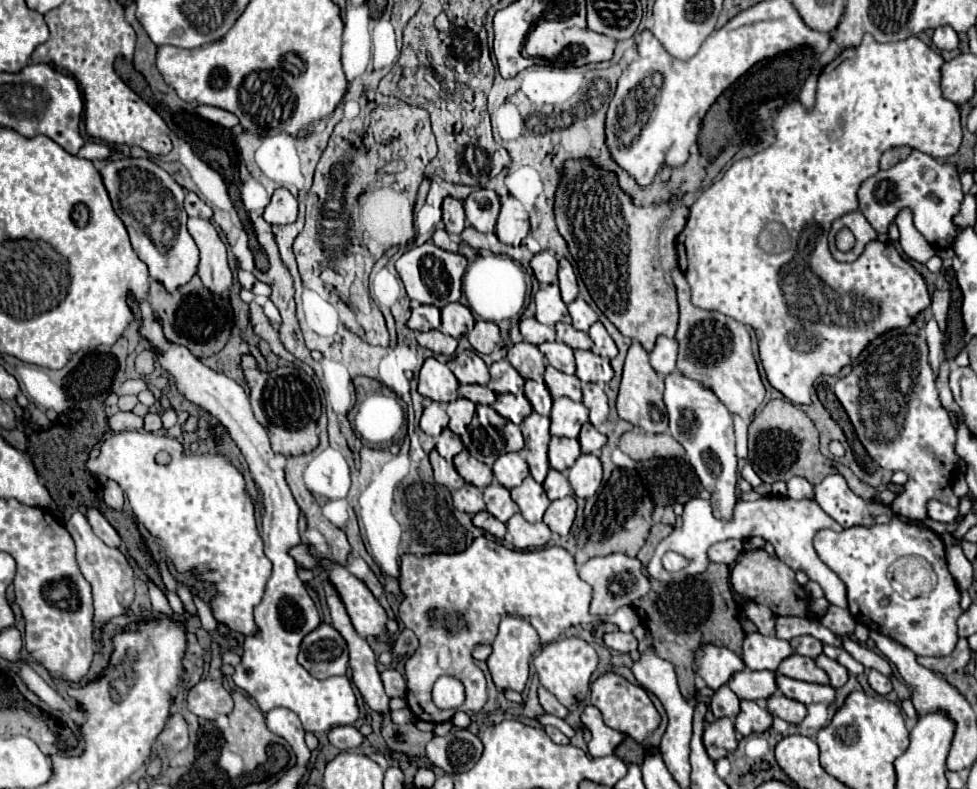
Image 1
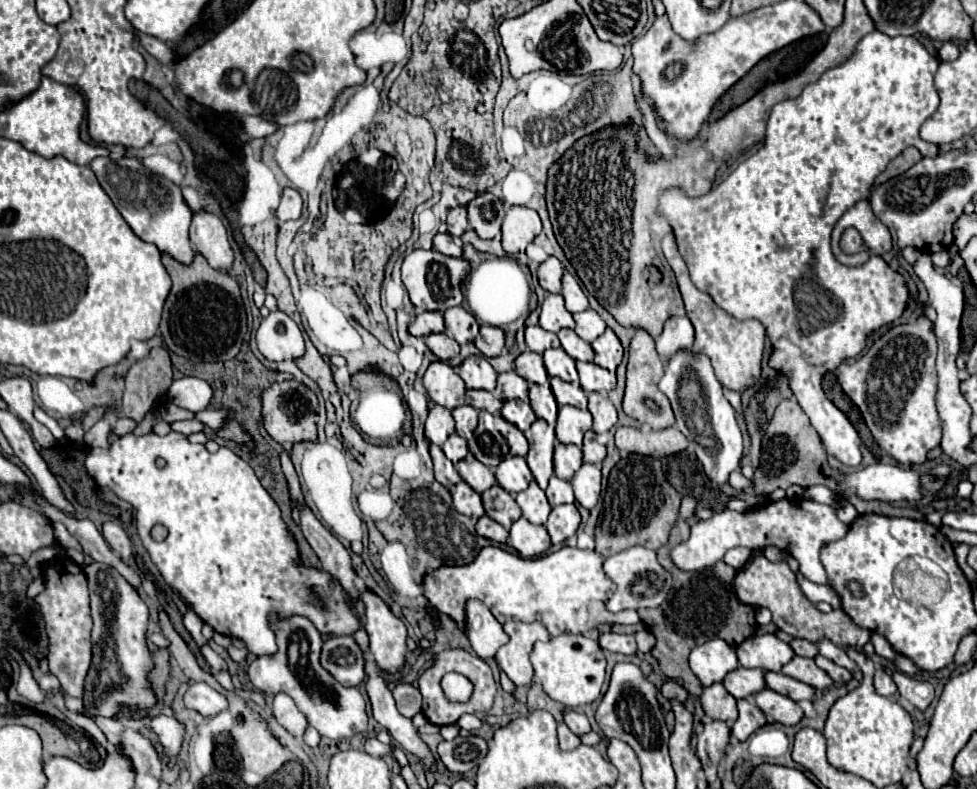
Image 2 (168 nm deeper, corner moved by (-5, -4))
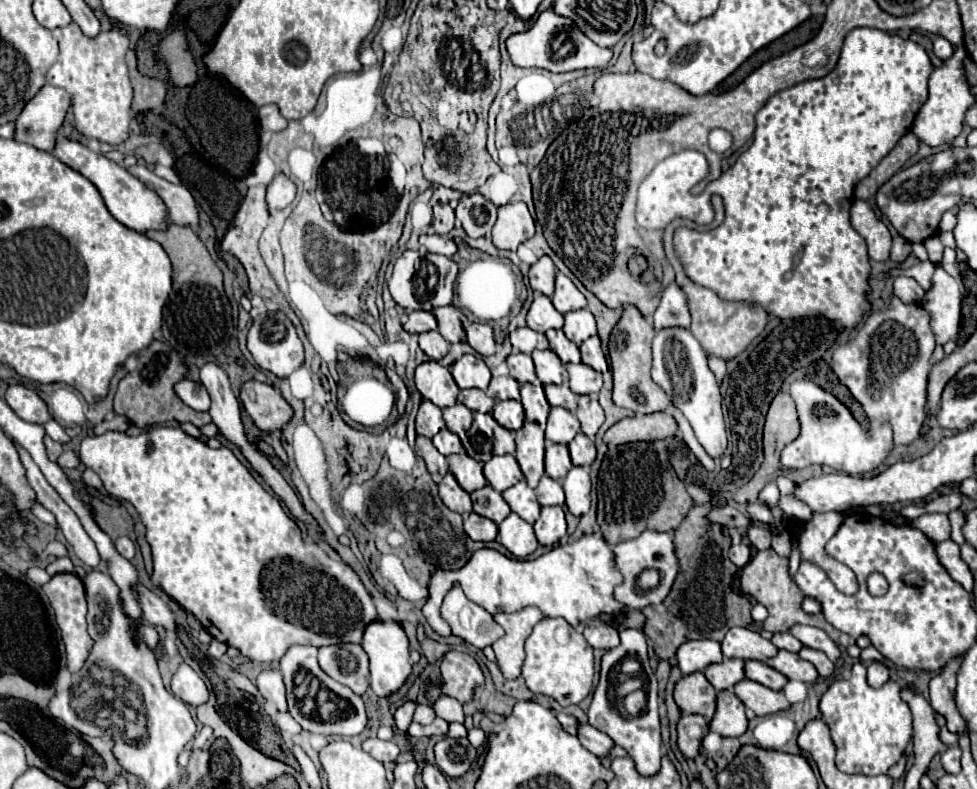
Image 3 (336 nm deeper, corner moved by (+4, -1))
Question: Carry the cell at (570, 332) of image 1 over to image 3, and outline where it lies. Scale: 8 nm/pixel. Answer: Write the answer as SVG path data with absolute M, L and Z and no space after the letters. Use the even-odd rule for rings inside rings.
M547 330L545 332L547 340L549 340L549 348L561 358L563 364L579 364L581 356L579 356L579 348L563 334L563 330Z

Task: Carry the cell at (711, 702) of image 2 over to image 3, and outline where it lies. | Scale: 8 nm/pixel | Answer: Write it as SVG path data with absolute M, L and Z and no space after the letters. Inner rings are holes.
M703 672L683 676L675 684L673 696L683 714L701 714L707 720L711 720L715 714L717 690L707 682Z

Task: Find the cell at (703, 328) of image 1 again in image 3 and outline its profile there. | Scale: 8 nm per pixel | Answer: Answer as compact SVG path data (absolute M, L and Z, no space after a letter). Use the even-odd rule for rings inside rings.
M713 196L713 208L715 208L715 220L709 224L709 226L699 226L691 220L685 220L685 218L679 218L679 220L673 220L667 228L665 228L665 252L667 252L667 258L669 262L673 264L675 268L675 274L677 274L677 284L685 290L685 294L689 296L689 308L691 308L691 316L693 316L693 322L691 322L691 332L693 336L699 340L699 344L709 352L709 354L715 354L715 356L721 356L725 360L729 358L735 358L737 354L741 354L755 336L759 336L763 332L763 328L767 326L767 320L769 320L769 314L763 306L757 306L757 304L747 304L747 302L731 302L731 300L721 300L713 290L709 288L703 288L699 284L695 284L693 280L689 280L689 276L685 274L683 270L683 264L679 262L677 254L675 254L675 246L673 246L673 234L675 234L675 228L695 228L699 232L705 232L705 230L711 230L711 228L717 228L721 222L723 222L723 200L719 196Z

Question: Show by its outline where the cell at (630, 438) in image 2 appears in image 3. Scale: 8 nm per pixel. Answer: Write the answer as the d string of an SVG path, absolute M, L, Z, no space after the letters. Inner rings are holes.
M653 412L647 416L631 416L613 424L605 436L605 444L629 444L629 442L649 442L649 440L665 440L677 434L677 422L671 412Z

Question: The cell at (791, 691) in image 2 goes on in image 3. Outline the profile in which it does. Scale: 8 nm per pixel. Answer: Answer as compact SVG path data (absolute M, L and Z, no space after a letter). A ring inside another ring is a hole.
M747 660L745 662L745 678L755 680L771 690L781 690L787 682L787 678L781 672L775 672L771 666L759 660Z

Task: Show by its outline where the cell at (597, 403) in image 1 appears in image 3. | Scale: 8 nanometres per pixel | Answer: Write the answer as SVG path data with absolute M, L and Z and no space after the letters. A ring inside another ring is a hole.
M579 396L577 418L581 422L581 432L593 440L597 430L599 430L599 426L605 422L603 408L599 406L595 396Z

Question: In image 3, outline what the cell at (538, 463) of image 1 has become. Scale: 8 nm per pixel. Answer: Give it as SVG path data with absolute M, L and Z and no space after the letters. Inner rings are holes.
M525 422L521 430L515 432L515 458L523 470L523 476L531 488L539 484L539 478L545 474L544 455L545 438L543 438L543 426L535 422Z

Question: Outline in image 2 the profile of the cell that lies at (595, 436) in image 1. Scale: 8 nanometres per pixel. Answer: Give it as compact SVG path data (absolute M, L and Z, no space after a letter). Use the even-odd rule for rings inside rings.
M588 431L584 435L582 451L584 451L584 461L586 463L602 463L604 457L606 457L606 447L596 441L596 433L594 431Z

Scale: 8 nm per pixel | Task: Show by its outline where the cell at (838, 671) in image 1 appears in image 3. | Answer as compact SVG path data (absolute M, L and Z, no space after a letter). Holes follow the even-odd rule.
M803 646L803 648L799 650L799 656L801 656L803 660L809 660L809 662L811 662L811 664L817 668L819 676L827 678L827 676L831 676L831 674L833 674L833 662L831 662L831 660L829 660L829 658L827 658L823 652Z

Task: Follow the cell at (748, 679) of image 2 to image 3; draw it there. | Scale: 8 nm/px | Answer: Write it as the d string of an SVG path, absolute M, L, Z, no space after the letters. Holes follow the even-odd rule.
M725 658L721 664L709 664L703 670L703 674L715 690L731 690L737 682L741 682L745 678L743 660Z

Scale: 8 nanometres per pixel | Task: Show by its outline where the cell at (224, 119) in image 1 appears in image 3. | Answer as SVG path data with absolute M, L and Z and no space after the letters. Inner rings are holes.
M267 104L259 108L259 122L261 122L261 130L271 130L271 132L279 132L287 128L287 120L281 116L277 104Z

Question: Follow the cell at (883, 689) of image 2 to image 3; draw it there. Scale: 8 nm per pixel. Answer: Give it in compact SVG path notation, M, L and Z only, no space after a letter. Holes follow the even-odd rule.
M871 662L867 668L867 682L871 688L881 688L889 680L889 668L883 662Z

